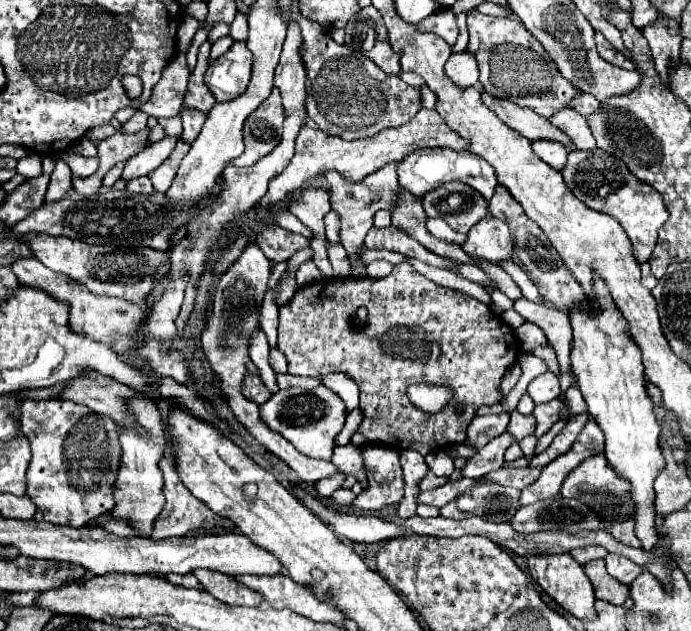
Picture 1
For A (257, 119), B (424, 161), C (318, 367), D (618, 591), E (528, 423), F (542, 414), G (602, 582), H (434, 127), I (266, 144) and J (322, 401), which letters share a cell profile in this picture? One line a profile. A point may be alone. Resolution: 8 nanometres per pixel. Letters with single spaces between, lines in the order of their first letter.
A I
B
C
D G
E
F
H
J

